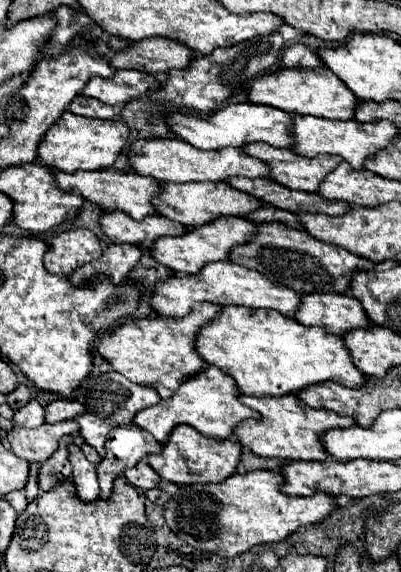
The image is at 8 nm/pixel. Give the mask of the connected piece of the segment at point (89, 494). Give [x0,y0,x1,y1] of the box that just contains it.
[68,444,98,502]

